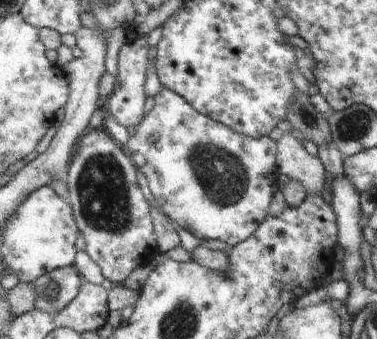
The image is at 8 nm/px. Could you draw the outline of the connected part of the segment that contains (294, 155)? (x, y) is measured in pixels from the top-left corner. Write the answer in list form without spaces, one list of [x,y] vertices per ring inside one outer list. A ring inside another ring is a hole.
[[[285,131],[283,138],[276,142],[277,167],[279,173],[291,180],[299,180],[308,194],[326,192],[326,176],[321,160],[311,156],[291,131]]]

